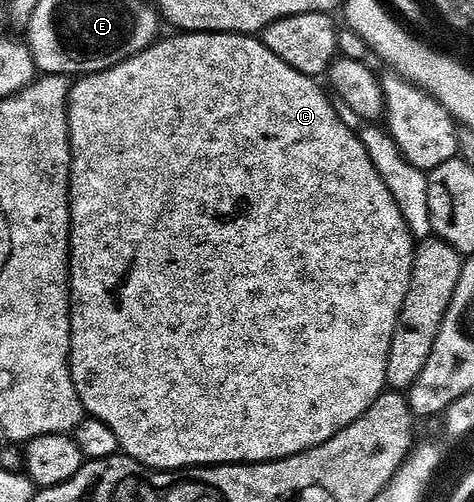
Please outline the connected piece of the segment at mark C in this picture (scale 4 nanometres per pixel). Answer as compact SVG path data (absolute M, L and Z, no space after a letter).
M187 32L187 33L184 33L184 34L173 34L173 35L177 35L177 36L173 36L173 37L171 37L171 38L170 38L170 40L165 40L165 39L166 39L166 38L161 38L161 39L158 39L158 41L157 41L157 43L156 43L156 44L153 44L153 45L151 45L151 46L150 46L150 47L149 47L149 48L148 48L148 49L147 49L147 50L143 50L143 51L142 51L142 52L140 52L140 53L139 53L139 54L135 54L135 55L134 55L134 56L132 56L132 57L131 57L131 58L127 58L127 62L119 62L119 66L115 66L115 67L114 67L114 68L112 68L112 69L111 69L111 70L103 70L103 71L102 71L102 72L96 72L96 73L95 73L95 74L91 74L91 75L90 75L90 76L83 76L83 77L80 77L80 79L78 79L78 80L77 80L77 81L76 81L76 83L74 83L74 84L73 84L73 85L72 85L72 87L70 87L70 89L69 89L69 145L70 145L70 146L71 146L71 150L72 150L72 151L73 151L73 166L72 166L72 169L71 169L71 175L70 175L70 177L69 177L69 317L70 317L70 318L71 318L71 346L70 346L70 347L69 347L69 369L70 369L70 370L71 370L71 378L72 378L72 379L73 379L73 381L74 381L74 382L75 382L75 390L76 390L76 391L77 391L77 393L78 393L78 394L79 394L79 398L80 398L80 399L81 399L81 406L82 406L82 409L84 409L84 411L85 411L85 412L86 412L86 413L88 413L88 415L89 415L89 416L90 416L90 417L92 417L92 419L94 419L94 420L98 420L98 421L99 421L99 422L107 422L107 426L111 426L111 430L112 430L112 432L113 432L113 433L114 433L114 434L115 434L115 438L119 438L119 449L120 449L120 451L121 451L121 452L122 452L122 453L124 453L124 455L125 455L125 456L126 456L126 457L128 457L128 459L130 459L130 460L137 460L137 461L139 461L139 462L140 462L140 464L143 464L143 465L145 465L145 467L146 467L146 468L155 468L155 469L157 469L157 471L159 471L159 472L175 472L175 471L178 471L178 470L180 470L180 469L183 469L183 468L200 468L200 467L202 467L202 466L216 466L216 465L218 465L218 464L267 464L267 463L269 463L269 461L271 461L271 460L285 460L285 459L286 459L286 458L287 458L287 457L288 457L288 456L294 456L294 455L295 455L295 454L299 454L299 453L300 453L300 452L306 452L306 451L307 451L307 450L311 450L311 449L312 449L312 448L314 448L314 447L315 447L315 446L319 446L319 445L320 445L320 444L322 444L322 443L323 443L323 442L327 442L327 441L328 441L328 440L329 440L329 439L331 439L331 438L332 438L332 436L334 436L334 435L335 435L335 434L339 434L339 433L340 433L340 432L342 432L342 430L344 430L344 428L346 428L346 427L347 427L347 426L351 426L351 425L352 425L352 424L353 424L353 423L355 423L355 421L356 421L356 420L357 420L357 419L358 419L358 418L360 418L360 417L361 417L361 416L362 416L362 415L363 415L363 414L364 414L364 412L365 412L365 411L366 411L366 410L367 410L367 409L369 409L369 407L371 407L371 406L372 406L372 405L373 405L373 403L375 403L375 402L376 402L376 401L377 401L377 399L379 399L379 397L381 397L381 393L382 393L382 392L384 392L384 391L386 391L386 388L387 388L387 385L386 385L386 383L385 383L385 379L386 379L386 378L387 378L387 358L388 358L388 357L389 357L389 351L390 351L390 350L391 350L391 342L392 342L392 341L393 341L393 335L394 335L394 334L395 334L395 330L396 330L396 329L397 329L397 323L398 323L398 322L399 322L399 318L400 318L400 317L401 317L401 311L402 311L402 310L403 310L403 302L404 302L404 301L405 301L405 299L406 299L406 298L407 298L407 290L408 290L408 289L409 289L409 287L410 287L410 286L411 286L411 274L412 274L412 273L413 273L413 254L414 254L414 251L415 251L415 241L414 241L414 239L413 239L413 236L412 236L412 232L411 232L411 230L410 230L410 229L409 229L409 228L408 228L408 226L407 226L407 222L405 222L405 221L404 221L404 218L403 218L403 214L402 214L402 213L401 213L401 212L400 212L400 210L399 210L399 206L397 206L397 205L396 205L396 202L395 202L395 198L393 198L393 197L392 197L392 196L391 196L391 191L389 191L389 190L387 190L387 185L386 185L386 183L385 183L385 182L383 182L383 179L382 179L382 178L380 178L380 176L379 176L379 171L377 171L377 169L376 169L376 163L375 163L375 160L374 160L374 158L373 158L373 159L372 159L372 158L371 158L371 157L369 157L369 152L368 152L368 150L367 150L367 149L365 149L365 144L364 144L364 142L363 142L363 141L361 141L361 139L362 139L362 137L361 137L361 136L360 136L360 135L358 135L358 133L355 133L355 132L352 132L352 131L351 131L351 130L347 130L347 126L343 126L343 118L339 118L339 114L335 114L335 110L334 110L334 109L333 109L333 102L332 102L332 99L330 99L330 97L329 97L329 96L328 96L328 95L327 95L327 96L326 96L326 97L325 97L325 92L324 92L324 90L323 90L323 89L321 89L321 88L320 88L320 86L319 86L319 85L317 85L317 84L320 84L320 83L318 83L318 81L317 81L317 80L316 80L316 79L314 79L314 77L311 77L311 76L304 76L304 75L303 75L303 74L299 74L299 70L295 70L295 69L294 69L294 68L292 68L292 67L291 67L291 66L287 66L287 62L283 62L283 58L275 58L275 54L271 54L271 50L267 50L267 46L266 46L266 45L265 45L265 44L263 44L263 43L261 43L261 41L260 41L260 39L257 39L257 38L254 38L254 37L253 37L253 36L252 36L252 35L249 35L249 34L238 34L238 33L236 33L236 32Z

